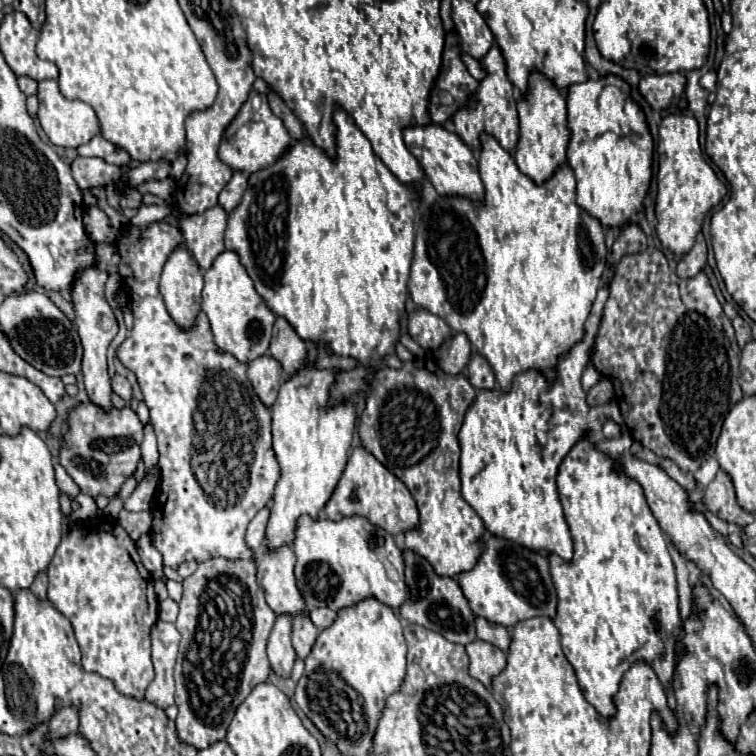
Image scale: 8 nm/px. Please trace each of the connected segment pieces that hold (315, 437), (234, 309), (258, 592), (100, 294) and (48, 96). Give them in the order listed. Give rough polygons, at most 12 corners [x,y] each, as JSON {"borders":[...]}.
{"borders":[[[306,367],[272,405],[280,479],[264,539],[292,545],[346,469],[354,407]],[[236,253],[204,273],[214,343],[240,363],[268,353],[276,315]],[[256,561],[184,579],[176,729],[226,739],[266,683],[274,611]],[[80,271],[72,287],[82,375],[96,407],[112,409],[106,349],[118,323],[108,273]],[[56,81],[38,83],[38,121],[54,145],[78,149],[100,133],[90,105]]]}

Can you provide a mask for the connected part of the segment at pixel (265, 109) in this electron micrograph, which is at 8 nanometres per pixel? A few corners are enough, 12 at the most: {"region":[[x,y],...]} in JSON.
{"region":[[266,99],[224,131],[220,159],[256,173],[292,145]]}

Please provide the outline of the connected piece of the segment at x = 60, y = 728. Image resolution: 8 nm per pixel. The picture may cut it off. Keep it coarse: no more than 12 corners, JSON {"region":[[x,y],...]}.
{"region":[[64,707],[48,719],[50,741],[78,729],[78,709]]}

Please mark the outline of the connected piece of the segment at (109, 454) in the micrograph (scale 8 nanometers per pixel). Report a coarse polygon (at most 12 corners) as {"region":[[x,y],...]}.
{"region":[[78,403],[60,463],[112,499],[140,461],[142,423]]}

